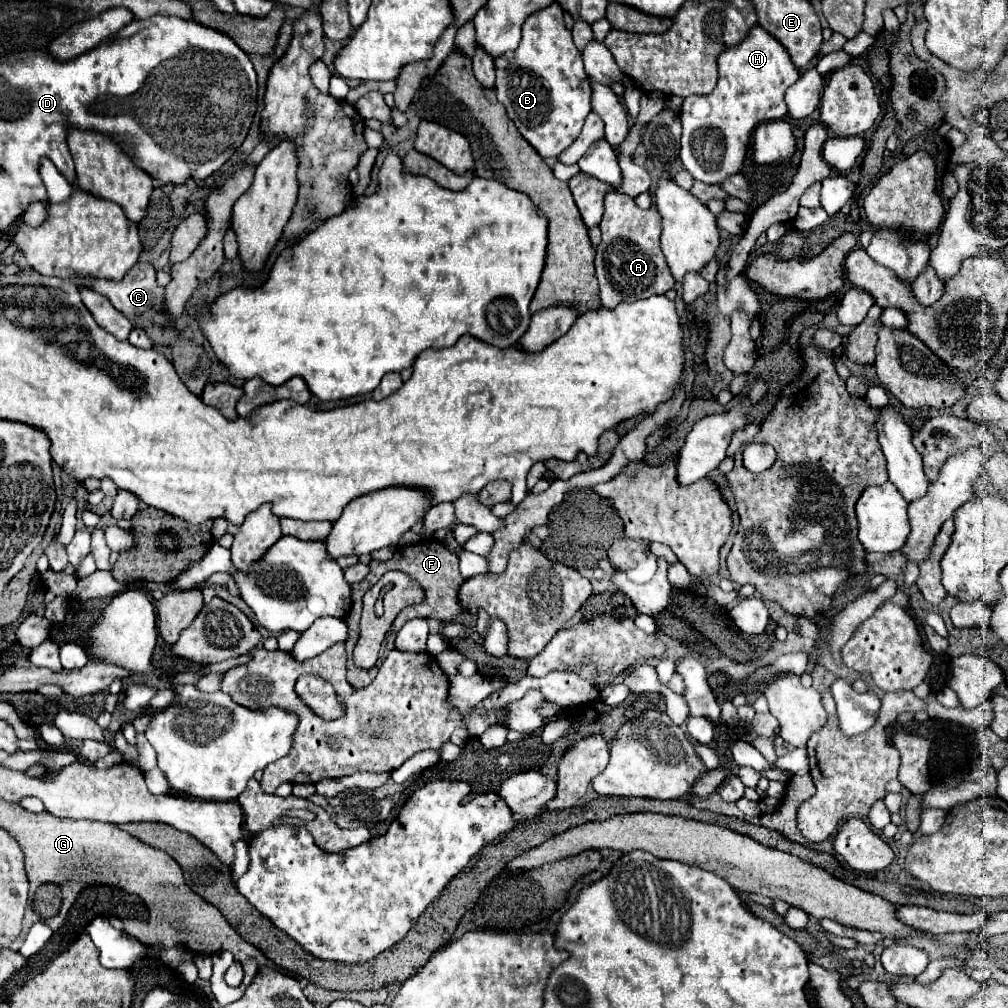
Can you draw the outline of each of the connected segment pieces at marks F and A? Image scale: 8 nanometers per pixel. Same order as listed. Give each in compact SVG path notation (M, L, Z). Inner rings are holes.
M422 539L422 541L416 543L416 545L400 547L400 557L394 557L394 559L390 559L390 561L370 561L370 573L368 573L368 577L366 577L362 583L358 583L358 585L352 587L352 607L350 607L348 615L346 615L346 623L348 623L348 629L350 629L350 637L348 637L348 641L346 641L346 645L348 645L346 663L348 683L350 683L352 687L366 687L366 685L377 676L384 659L388 653L395 648L394 642L398 629L400 629L408 619L414 619L414 617L434 617L434 619L438 619L438 621L448 623L448 621L452 621L454 615L462 613L462 607L458 605L458 589L460 589L462 581L464 581L464 579L462 579L462 575L460 575L460 571L458 571L458 557L456 557L454 553L450 553L450 551L444 547L444 543L440 543L440 541L436 541L436 539ZM392 569L400 569L400 571L408 573L412 581L424 585L424 593L426 593L426 595L424 595L424 601L422 601L422 603L410 605L410 607L406 607L404 611L398 613L396 621L392 623L392 628L389 629L385 636L383 645L384 652L380 653L380 658L376 665L367 671L360 670L355 664L351 665L351 663L353 663L352 647L354 647L354 643L356 643L358 619L360 619L360 609L362 609L362 603L358 601L358 593L366 593L366 589L370 589L370 587L374 585L374 579L378 579L380 575L384 575L386 571L392 571Z
M610 191L604 199L606 211L604 219L600 223L602 229L602 243L596 247L596 277L600 283L600 301L604 307L616 307L622 301L638 301L638 299L648 299L652 295L666 293L668 289L674 287L674 277L664 261L662 249L660 249L660 215L654 209L640 209L636 207L634 199L616 191Z

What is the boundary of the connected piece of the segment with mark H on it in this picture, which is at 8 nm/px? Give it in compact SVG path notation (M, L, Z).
M760 25L752 27L744 41L728 47L718 57L718 85L710 95L690 95L684 99L682 147L680 161L694 179L704 183L720 183L732 173L738 173L752 131L762 121L782 119L786 115L784 91L800 77L792 65L788 51Z

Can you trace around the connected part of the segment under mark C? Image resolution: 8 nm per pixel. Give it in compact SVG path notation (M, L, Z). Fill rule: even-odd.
M136 263L126 273L126 277L120 279L120 281L88 281L88 287L92 287L96 293L108 297L110 303L134 323L148 325L150 321L156 321L156 323L166 321L164 307L162 307L164 287L156 285L156 271L154 271L154 267L150 263Z

